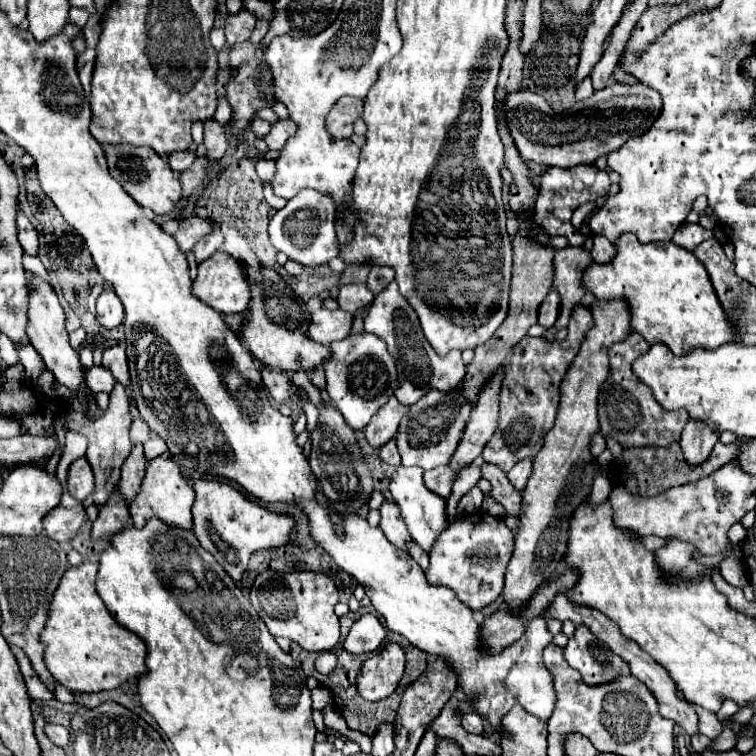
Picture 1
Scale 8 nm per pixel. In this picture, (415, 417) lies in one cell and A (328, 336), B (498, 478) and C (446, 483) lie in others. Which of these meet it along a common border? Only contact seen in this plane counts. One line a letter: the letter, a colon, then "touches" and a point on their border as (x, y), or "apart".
A: apart
B: apart
C: touches (435, 467)

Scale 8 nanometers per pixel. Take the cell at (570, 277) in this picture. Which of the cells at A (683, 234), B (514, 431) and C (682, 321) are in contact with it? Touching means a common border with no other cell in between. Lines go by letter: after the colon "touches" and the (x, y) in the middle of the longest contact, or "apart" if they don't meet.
A: apart
B: touches (571, 314)
C: touches (584, 278)

